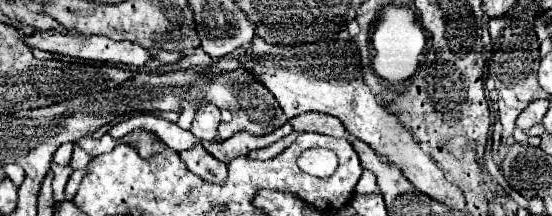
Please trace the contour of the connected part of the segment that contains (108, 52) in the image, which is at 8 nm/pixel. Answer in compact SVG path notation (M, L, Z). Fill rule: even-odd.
M54 30L34 32L32 36L24 36L24 44L30 48L72 56L80 60L94 62L112 62L112 64L132 64L144 66L152 56L138 44L132 42L112 42L104 36L80 36L80 34L60 34Z

